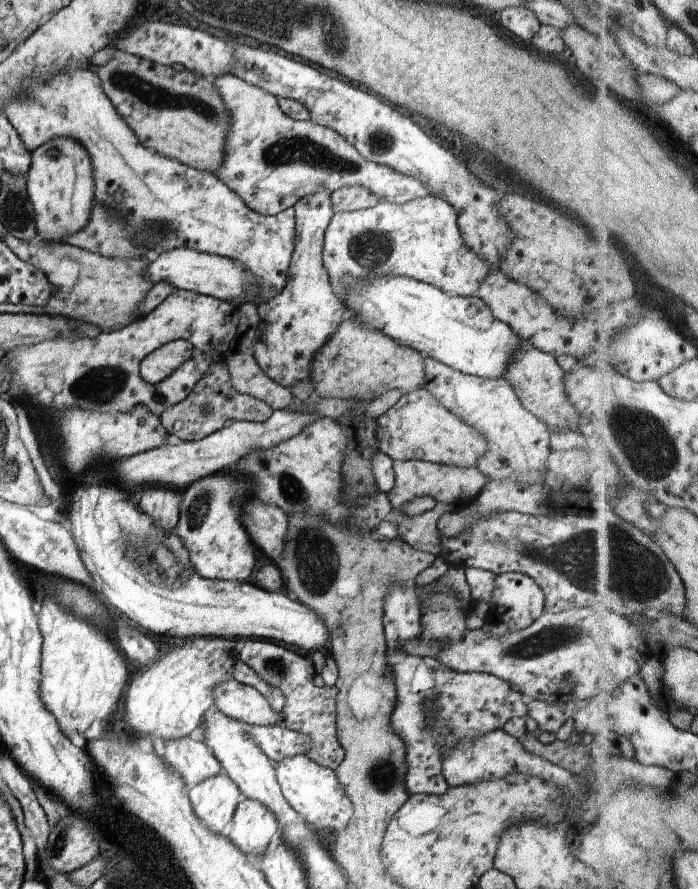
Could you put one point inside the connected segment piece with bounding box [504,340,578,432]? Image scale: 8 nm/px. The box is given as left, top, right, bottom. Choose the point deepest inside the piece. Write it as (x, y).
(537, 379)

